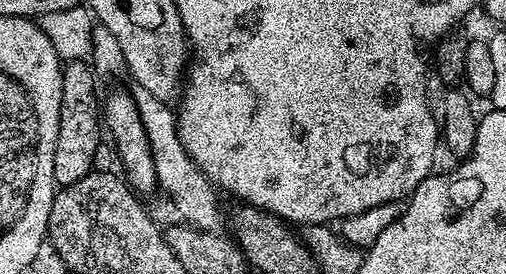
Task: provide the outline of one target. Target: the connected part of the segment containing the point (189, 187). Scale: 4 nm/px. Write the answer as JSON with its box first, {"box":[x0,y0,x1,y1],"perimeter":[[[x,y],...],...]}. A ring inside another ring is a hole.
{"box":[136,91,221,231],"perimeter":[[[144,91],[136,94],[137,110],[143,119],[143,127],[153,148],[153,162],[157,172],[158,186],[169,192],[173,205],[181,215],[180,220],[202,231],[218,228],[221,217],[217,214],[217,197],[214,186],[201,174],[197,164],[187,155],[177,134],[177,118],[174,110],[166,102],[155,99],[155,95]]]}

